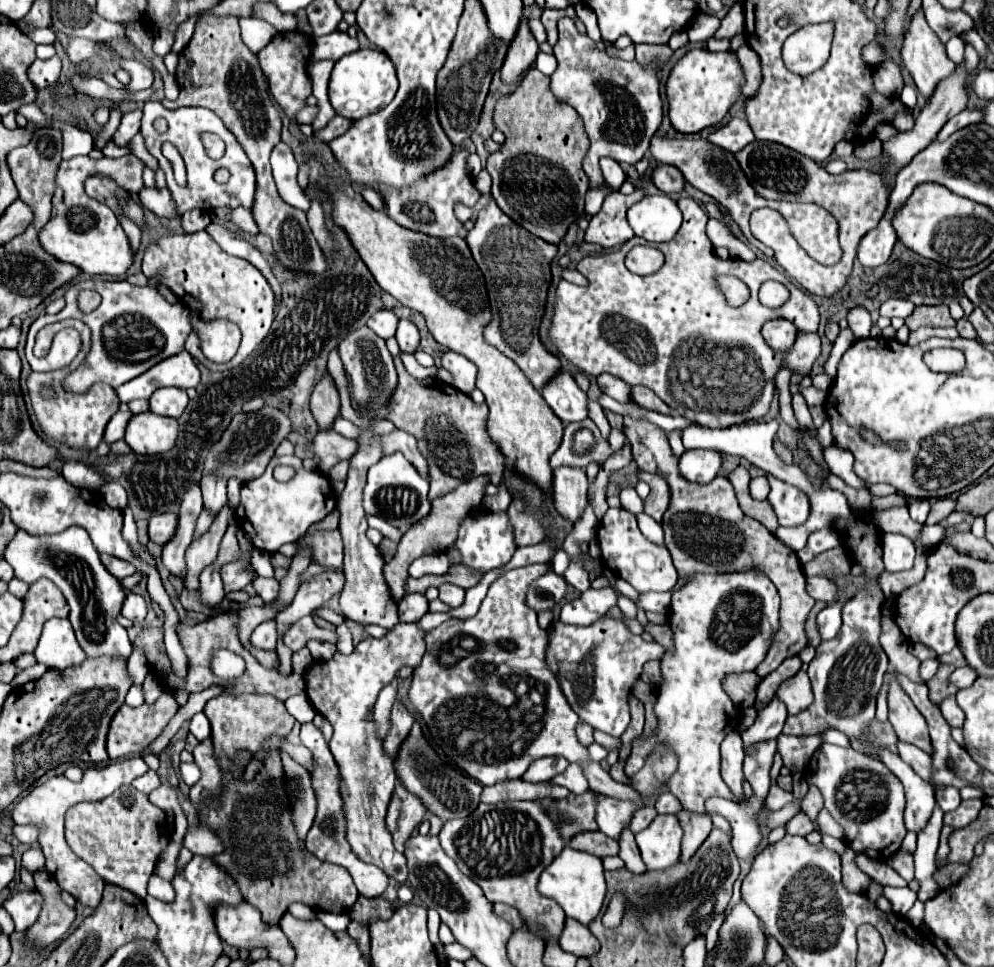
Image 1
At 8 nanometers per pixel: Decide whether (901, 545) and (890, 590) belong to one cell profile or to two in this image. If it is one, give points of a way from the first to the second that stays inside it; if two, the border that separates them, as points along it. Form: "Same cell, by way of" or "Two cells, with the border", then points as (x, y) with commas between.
Two cells, with the border (884, 571), (890, 573), (901, 573), (904, 571), (911, 570), (911, 568), (913, 568), (914, 566), (914, 559), (916, 558), (916, 549)

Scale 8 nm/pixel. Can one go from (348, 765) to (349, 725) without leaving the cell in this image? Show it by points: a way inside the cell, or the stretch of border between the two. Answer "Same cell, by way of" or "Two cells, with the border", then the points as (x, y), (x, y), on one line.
Same cell, by way of (354, 757)

